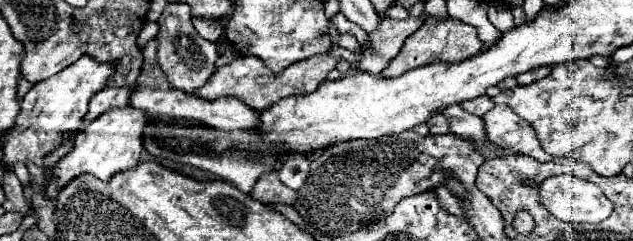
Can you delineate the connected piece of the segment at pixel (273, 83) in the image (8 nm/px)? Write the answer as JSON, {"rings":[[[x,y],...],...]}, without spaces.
{"rings":[[[328,52],[328,54],[316,54],[308,60],[292,64],[286,70],[274,74],[274,72],[268,72],[268,68],[262,64],[262,60],[258,60],[254,56],[236,58],[234,62],[218,68],[212,74],[212,80],[208,80],[208,84],[204,84],[204,88],[198,88],[192,94],[198,98],[206,98],[206,100],[218,100],[222,96],[234,96],[234,98],[240,98],[244,104],[248,104],[252,110],[260,112],[260,110],[276,104],[278,100],[282,100],[286,96],[314,92],[320,86],[320,82],[326,80],[326,74],[336,68],[336,64],[338,64],[338,60]]]}

